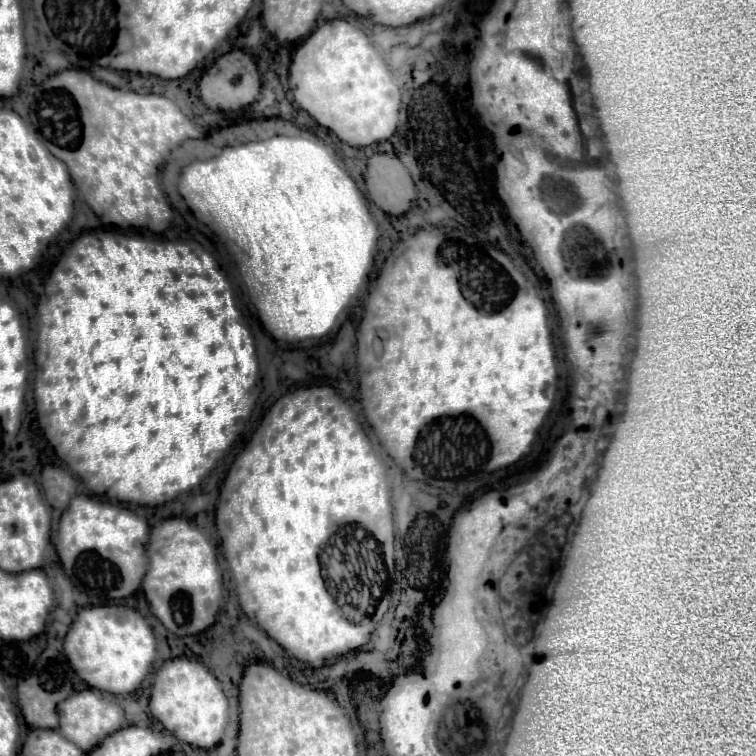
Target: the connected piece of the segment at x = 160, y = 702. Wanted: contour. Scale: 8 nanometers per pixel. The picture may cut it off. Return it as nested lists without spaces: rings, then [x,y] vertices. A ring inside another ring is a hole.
[[[174,658],[164,662],[164,666],[156,672],[150,696],[150,712],[178,740],[210,750],[222,740],[228,724],[228,698],[224,696],[220,682],[204,664]]]

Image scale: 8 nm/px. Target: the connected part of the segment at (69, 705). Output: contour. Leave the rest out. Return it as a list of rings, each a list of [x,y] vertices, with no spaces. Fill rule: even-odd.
[[[92,688],[76,692],[68,700],[64,700],[58,706],[58,714],[60,714],[60,734],[64,738],[68,738],[70,742],[74,742],[78,748],[82,748],[86,754],[92,752],[94,746],[98,746],[104,736],[126,726],[126,718],[124,718],[122,708],[118,704],[106,700],[102,692],[92,690]]]

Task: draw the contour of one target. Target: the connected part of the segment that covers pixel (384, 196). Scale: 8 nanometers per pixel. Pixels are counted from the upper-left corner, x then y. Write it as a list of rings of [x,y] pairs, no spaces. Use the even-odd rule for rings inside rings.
[[[374,154],[368,160],[364,178],[372,202],[386,214],[402,216],[416,204],[418,190],[396,156]]]

